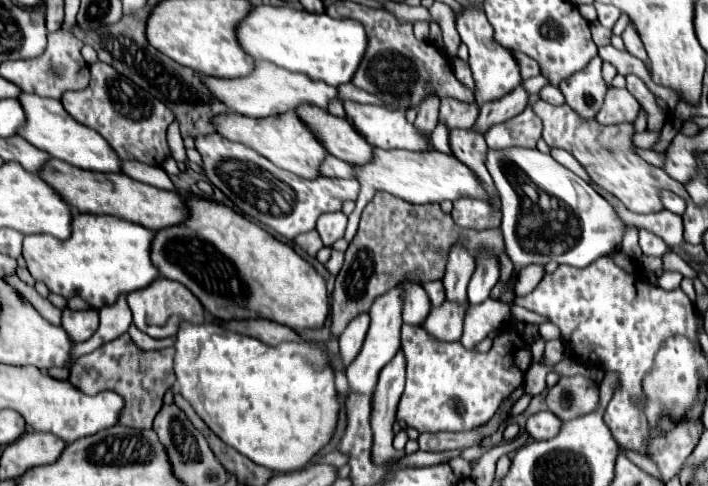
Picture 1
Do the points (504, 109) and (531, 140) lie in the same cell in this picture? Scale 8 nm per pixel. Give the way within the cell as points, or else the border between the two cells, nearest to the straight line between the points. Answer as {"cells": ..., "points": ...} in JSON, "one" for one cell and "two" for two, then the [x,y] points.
{"cells":"two","points":[[484,133],[490,125],[513,119],[528,106]]}

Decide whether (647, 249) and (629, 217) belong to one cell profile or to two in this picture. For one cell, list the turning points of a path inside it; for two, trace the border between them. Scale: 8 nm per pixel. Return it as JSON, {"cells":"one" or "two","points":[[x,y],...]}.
{"cells":"two","points":[[639,227],[646,228],[659,235],[659,238],[669,243],[673,250]]}

